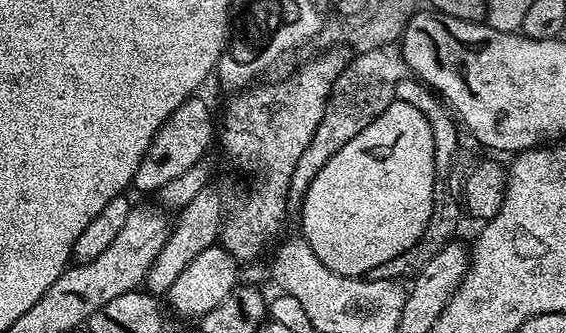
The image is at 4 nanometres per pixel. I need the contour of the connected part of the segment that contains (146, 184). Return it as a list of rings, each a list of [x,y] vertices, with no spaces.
[[[191,97],[164,121],[164,125],[156,133],[152,145],[146,151],[142,164],[136,169],[133,190],[157,193],[168,181],[188,173],[196,161],[207,158],[210,142],[216,139],[216,115],[210,112],[210,107],[199,97]]]

